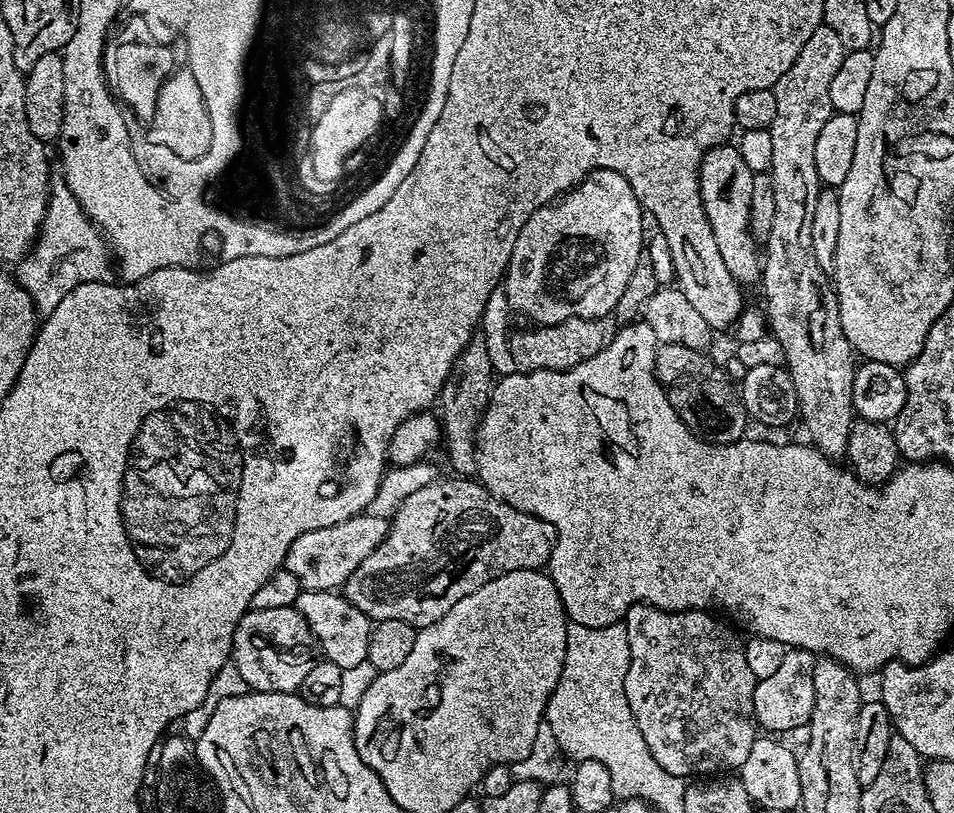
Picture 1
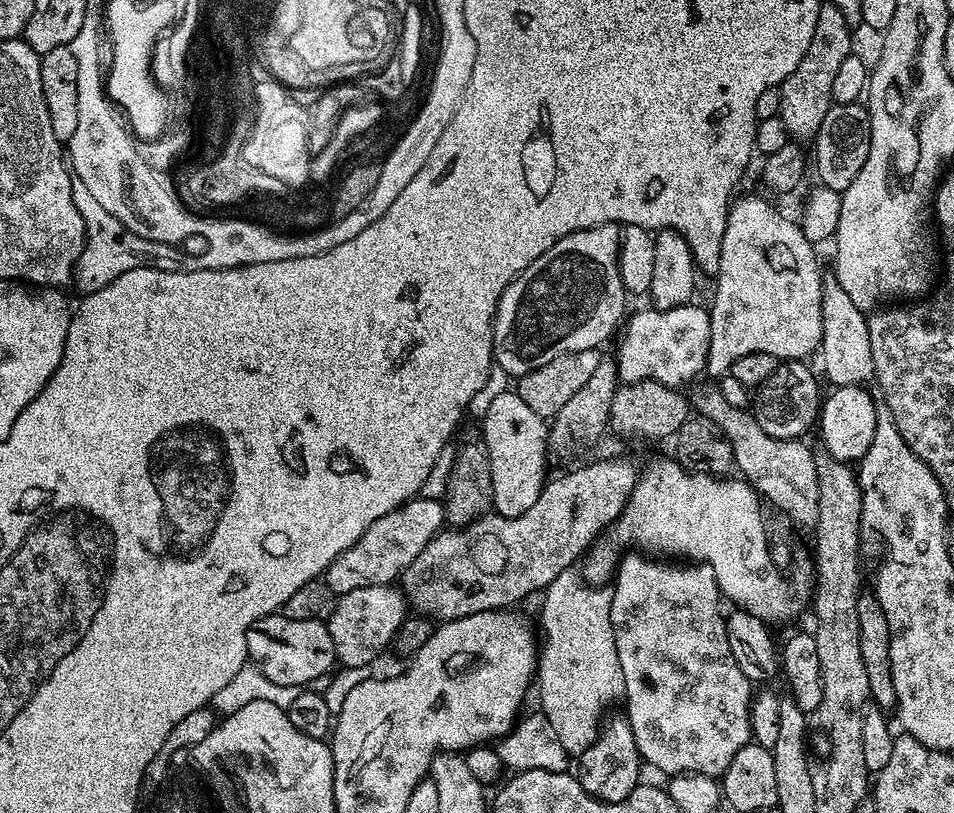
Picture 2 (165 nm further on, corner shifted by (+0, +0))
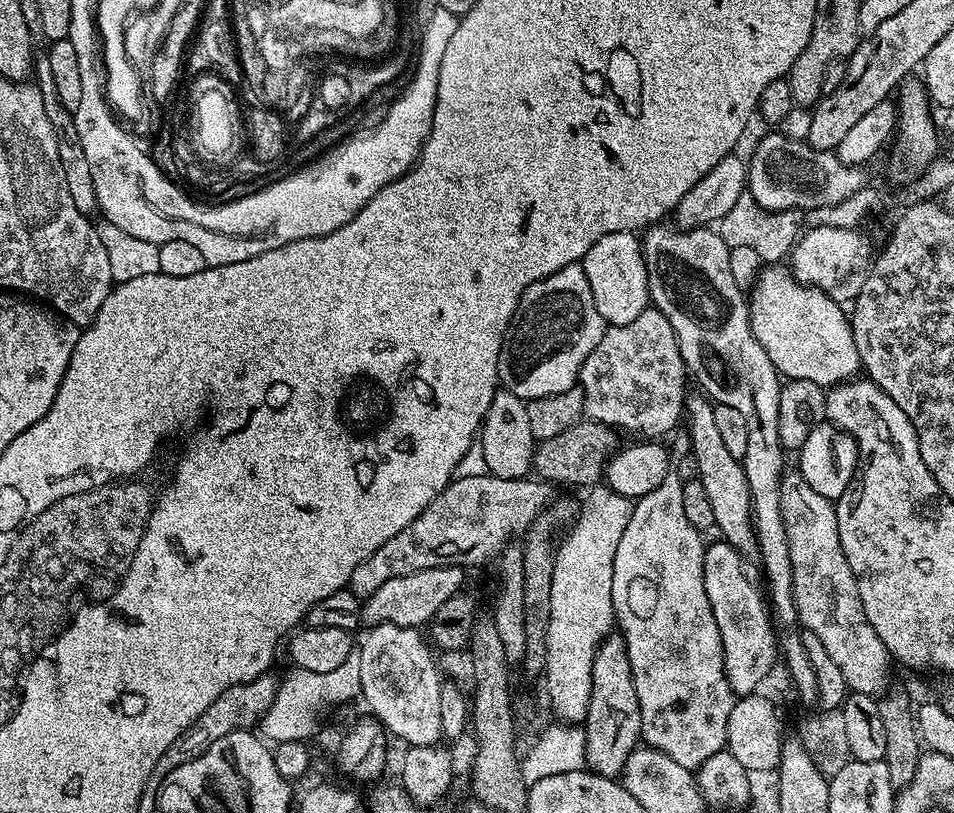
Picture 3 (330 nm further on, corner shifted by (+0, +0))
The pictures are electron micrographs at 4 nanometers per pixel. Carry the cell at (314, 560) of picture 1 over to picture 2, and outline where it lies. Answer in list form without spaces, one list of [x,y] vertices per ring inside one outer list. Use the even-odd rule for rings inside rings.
[[[425,498],[408,500],[400,508],[395,508],[390,514],[378,518],[378,522],[374,522],[370,530],[366,530],[366,534],[362,534],[362,538],[354,542],[354,546],[350,546],[345,552],[338,554],[338,558],[334,558],[326,573],[326,583],[337,597],[344,596],[350,590],[362,590],[362,586],[391,585],[410,566],[410,562],[414,562],[414,558],[418,558],[418,554],[426,550],[426,546],[437,532],[445,527],[445,524],[445,505],[440,500]]]

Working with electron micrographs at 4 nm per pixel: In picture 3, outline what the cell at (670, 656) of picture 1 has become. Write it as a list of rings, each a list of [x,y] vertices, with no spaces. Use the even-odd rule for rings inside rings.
[[[670,470],[666,478],[650,494],[639,497],[633,503],[630,522],[626,522],[626,530],[622,530],[622,539],[618,542],[618,550],[614,550],[614,586],[612,587],[612,614],[615,627],[619,635],[626,642],[626,654],[630,658],[630,670],[634,690],[638,694],[638,706],[642,714],[642,726],[640,734],[643,743],[650,748],[656,748],[672,758],[679,765],[695,770],[706,762],[714,754],[725,751],[727,742],[727,723],[730,719],[731,708],[734,703],[734,693],[730,682],[726,678],[724,669],[724,655],[722,654],[722,634],[718,634],[718,622],[714,622],[714,610],[710,610],[710,598],[706,598],[706,582],[702,562],[704,561],[704,549],[706,540],[703,540],[701,529],[690,526],[686,518],[686,509],[682,506],[682,490],[685,481],[681,480],[679,471]]]

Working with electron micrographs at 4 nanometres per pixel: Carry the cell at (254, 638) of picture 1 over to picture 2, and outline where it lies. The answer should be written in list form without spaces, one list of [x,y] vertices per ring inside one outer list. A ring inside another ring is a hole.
[[[283,614],[263,616],[246,633],[246,646],[249,661],[278,686],[299,689],[311,685],[320,676],[328,676],[333,671],[332,664],[337,663],[334,641],[323,619],[292,621]]]

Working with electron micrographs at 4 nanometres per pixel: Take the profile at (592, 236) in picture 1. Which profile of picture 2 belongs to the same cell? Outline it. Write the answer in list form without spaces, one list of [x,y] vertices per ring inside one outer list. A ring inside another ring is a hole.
[[[603,224],[602,226],[594,226],[566,234],[566,238],[554,242],[554,246],[550,246],[550,250],[546,250],[546,254],[534,258],[534,262],[530,262],[530,266],[526,266],[526,270],[522,270],[522,274],[518,274],[506,286],[506,290],[496,307],[496,321],[492,323],[492,358],[495,364],[503,368],[510,378],[525,376],[530,370],[538,370],[538,366],[546,366],[546,362],[550,362],[562,354],[570,354],[578,350],[590,350],[591,348],[599,349],[600,344],[606,343],[611,338],[612,331],[617,327],[616,332],[621,327],[626,316],[626,311],[624,312],[626,293],[620,273],[620,233],[621,229],[617,225]]]

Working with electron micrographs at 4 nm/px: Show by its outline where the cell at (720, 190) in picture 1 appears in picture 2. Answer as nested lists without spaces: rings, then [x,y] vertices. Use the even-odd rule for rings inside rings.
[[[744,196],[733,199],[729,210],[726,224],[726,232],[722,238],[722,254],[719,255],[719,270],[714,278],[716,288],[714,290],[714,298],[712,306],[709,307],[711,320],[711,340],[709,342],[709,353],[705,358],[704,370],[708,375],[718,378],[722,375],[726,376],[732,369],[734,362],[738,358],[748,357],[754,353],[770,354],[777,361],[785,360],[804,360],[808,355],[812,355],[819,349],[822,332],[822,314],[821,314],[821,286],[823,284],[823,271],[820,272],[818,258],[816,252],[804,234],[805,229],[795,220],[795,222],[783,216],[774,205],[768,200],[763,200],[760,196]]]

